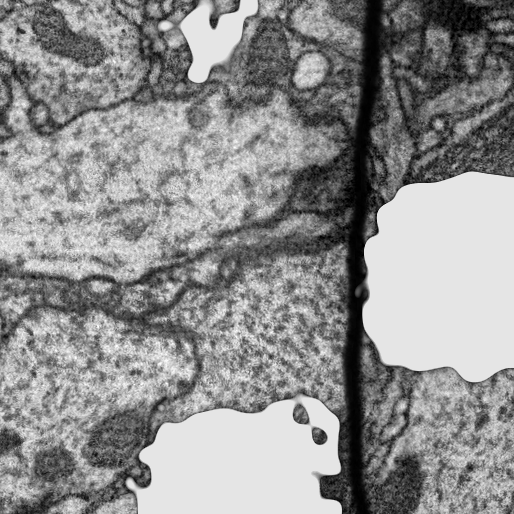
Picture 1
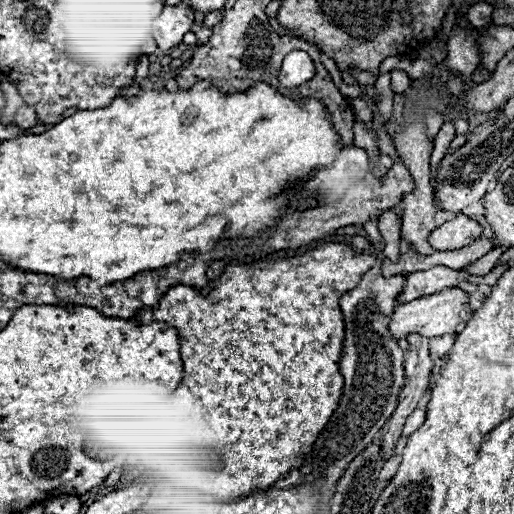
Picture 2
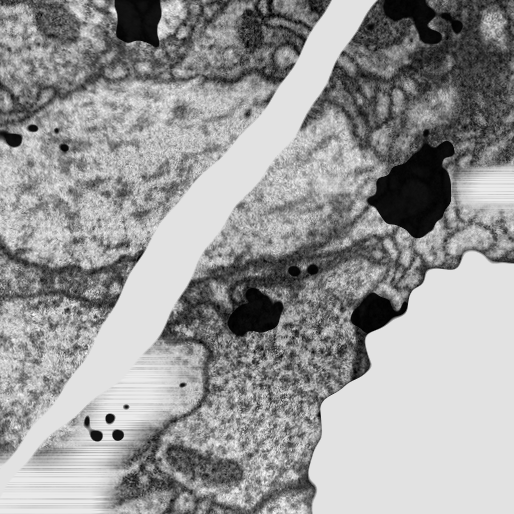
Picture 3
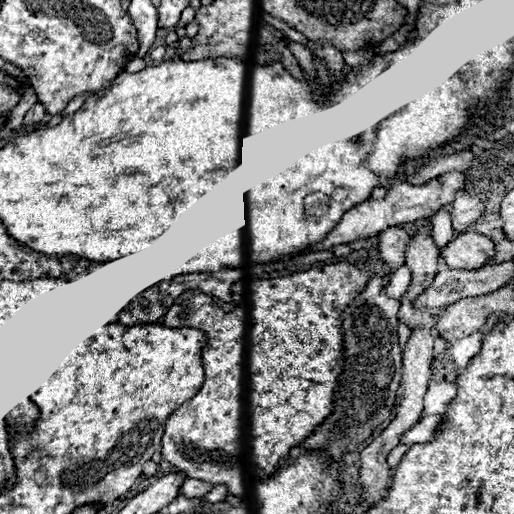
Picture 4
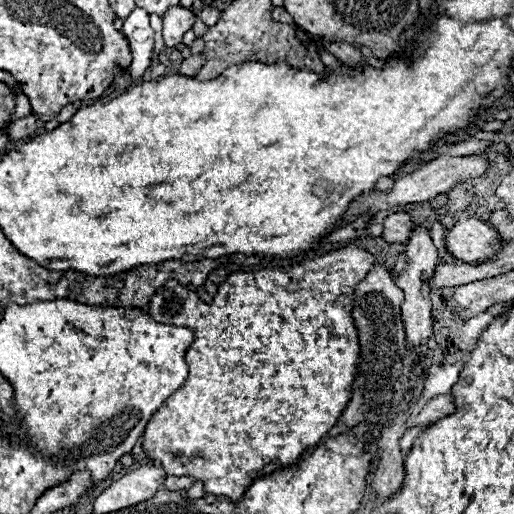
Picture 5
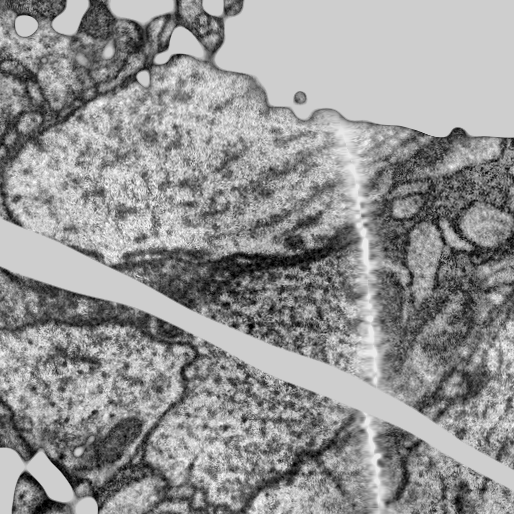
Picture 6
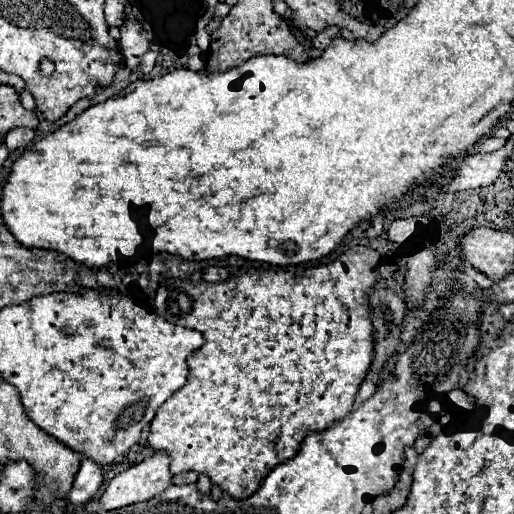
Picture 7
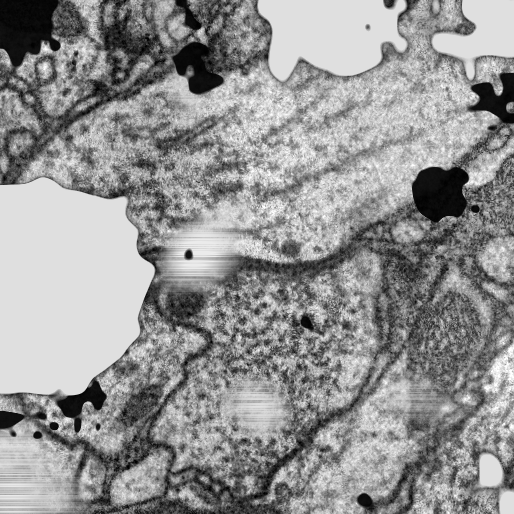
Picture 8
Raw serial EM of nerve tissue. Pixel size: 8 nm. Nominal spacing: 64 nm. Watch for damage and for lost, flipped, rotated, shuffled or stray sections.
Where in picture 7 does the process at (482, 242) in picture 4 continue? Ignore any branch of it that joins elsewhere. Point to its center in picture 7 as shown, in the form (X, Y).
(496, 254)

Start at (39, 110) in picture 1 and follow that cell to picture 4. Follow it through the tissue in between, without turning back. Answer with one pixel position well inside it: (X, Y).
(34, 116)

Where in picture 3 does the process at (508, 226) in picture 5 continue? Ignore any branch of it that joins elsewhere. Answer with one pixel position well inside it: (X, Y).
(505, 245)

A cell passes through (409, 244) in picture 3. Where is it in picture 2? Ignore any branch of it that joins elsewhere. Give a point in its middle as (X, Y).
(390, 225)

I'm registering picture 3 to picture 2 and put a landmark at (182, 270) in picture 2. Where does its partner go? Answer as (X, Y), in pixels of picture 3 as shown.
(207, 289)

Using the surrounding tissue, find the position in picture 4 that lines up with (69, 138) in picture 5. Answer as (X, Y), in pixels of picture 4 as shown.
(76, 129)

